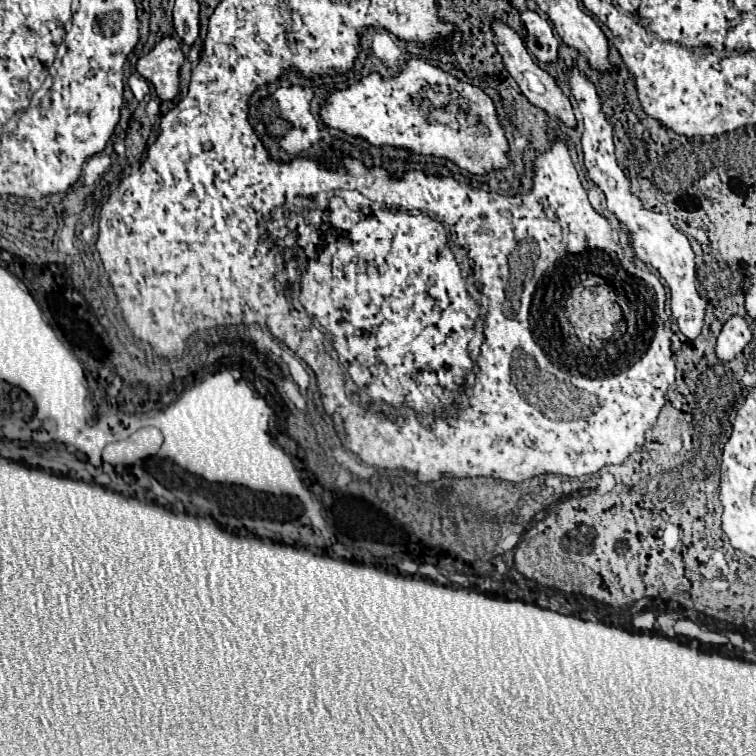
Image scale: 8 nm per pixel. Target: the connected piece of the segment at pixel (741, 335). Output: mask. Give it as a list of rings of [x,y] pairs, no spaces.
[[[732,317],[724,323],[718,343],[716,343],[716,357],[720,361],[732,361],[752,339],[748,323],[742,317]]]

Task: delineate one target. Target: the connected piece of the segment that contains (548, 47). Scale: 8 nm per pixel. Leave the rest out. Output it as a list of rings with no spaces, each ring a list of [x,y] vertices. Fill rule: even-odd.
[[[534,11],[522,13],[522,23],[526,27],[526,47],[542,63],[552,63],[558,57],[560,41],[552,33],[552,25]]]

